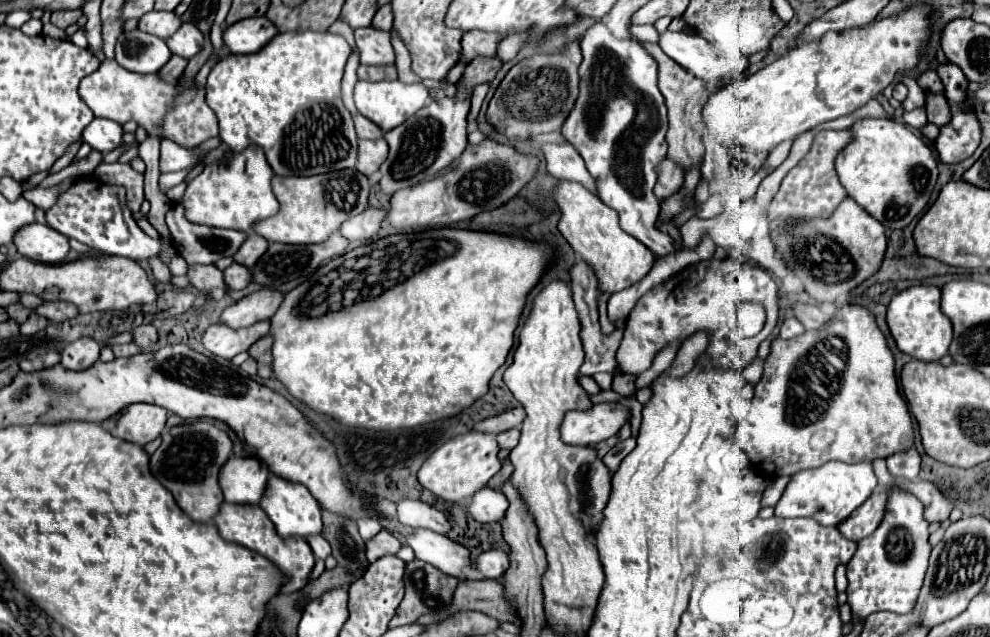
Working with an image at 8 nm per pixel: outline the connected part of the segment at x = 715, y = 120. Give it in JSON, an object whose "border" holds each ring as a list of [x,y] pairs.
{"border":[[[915,7],[911,11],[899,13],[897,17],[869,23],[855,31],[845,31],[843,35],[827,33],[821,41],[797,45],[795,49],[781,55],[775,63],[713,93],[701,111],[703,125],[709,137],[727,149],[739,147],[751,153],[771,151],[781,141],[793,139],[815,125],[837,119],[841,115],[849,115],[855,109],[863,107],[869,99],[873,99],[889,83],[893,83],[897,75],[901,75],[905,69],[911,69],[917,63],[923,49],[923,41],[927,37],[929,37],[929,7]]]}

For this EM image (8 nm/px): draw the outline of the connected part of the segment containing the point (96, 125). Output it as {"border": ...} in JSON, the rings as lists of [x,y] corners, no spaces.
{"border":[[[93,119],[85,127],[83,141],[101,153],[109,153],[123,143],[123,127],[109,119]]]}

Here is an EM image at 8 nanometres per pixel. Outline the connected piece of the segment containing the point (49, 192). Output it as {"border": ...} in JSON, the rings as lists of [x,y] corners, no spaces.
{"border":[[[61,185],[57,187],[51,187],[51,189],[41,189],[41,187],[35,187],[35,189],[29,189],[23,193],[25,199],[33,201],[39,209],[49,209],[49,205],[53,205],[53,201],[57,199],[57,189],[61,189]]]}

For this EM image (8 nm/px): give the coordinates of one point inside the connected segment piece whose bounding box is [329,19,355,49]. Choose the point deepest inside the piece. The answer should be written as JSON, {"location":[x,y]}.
{"location":[339,27]}

